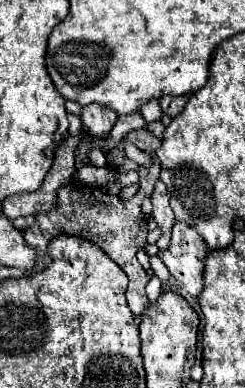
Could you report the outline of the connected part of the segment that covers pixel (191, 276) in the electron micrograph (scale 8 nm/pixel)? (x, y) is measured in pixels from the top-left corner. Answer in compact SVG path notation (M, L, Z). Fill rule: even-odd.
M175 221L171 243L165 251L159 251L159 257L185 293L197 297L203 291L203 263L207 257L207 245L191 225Z

